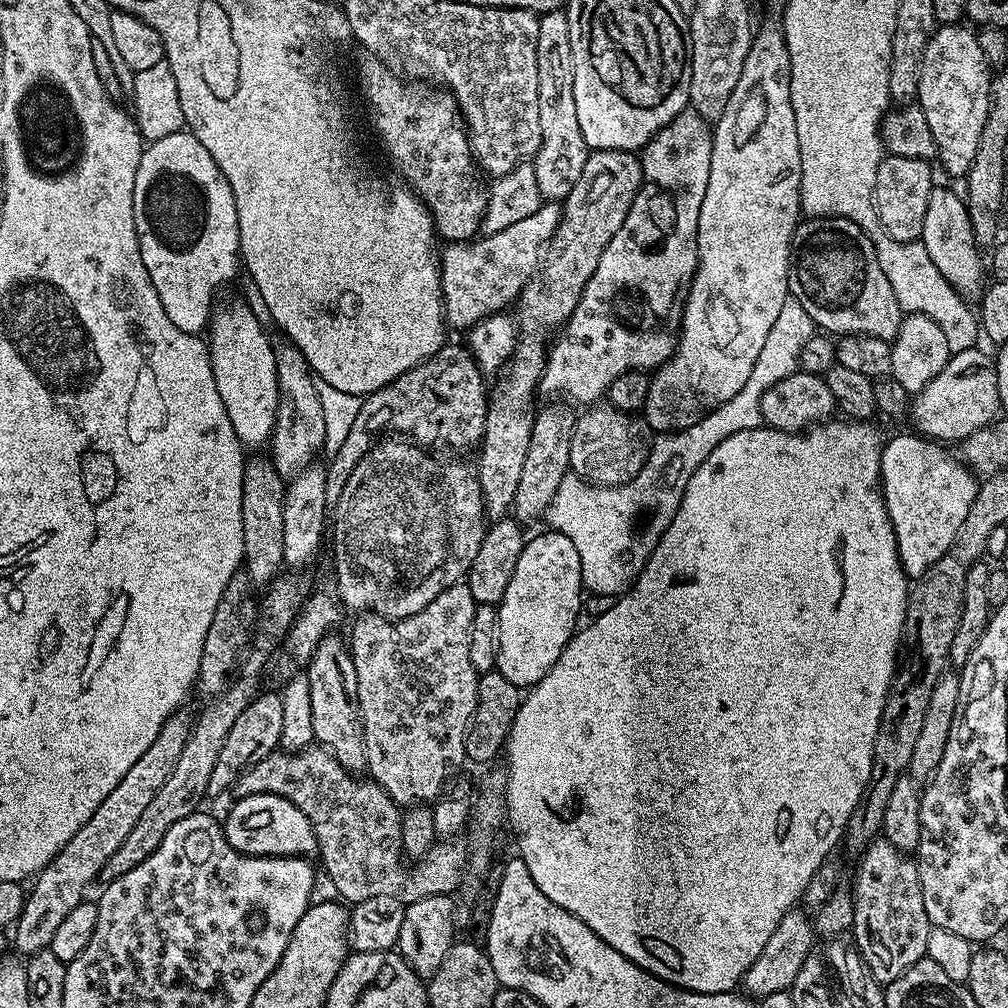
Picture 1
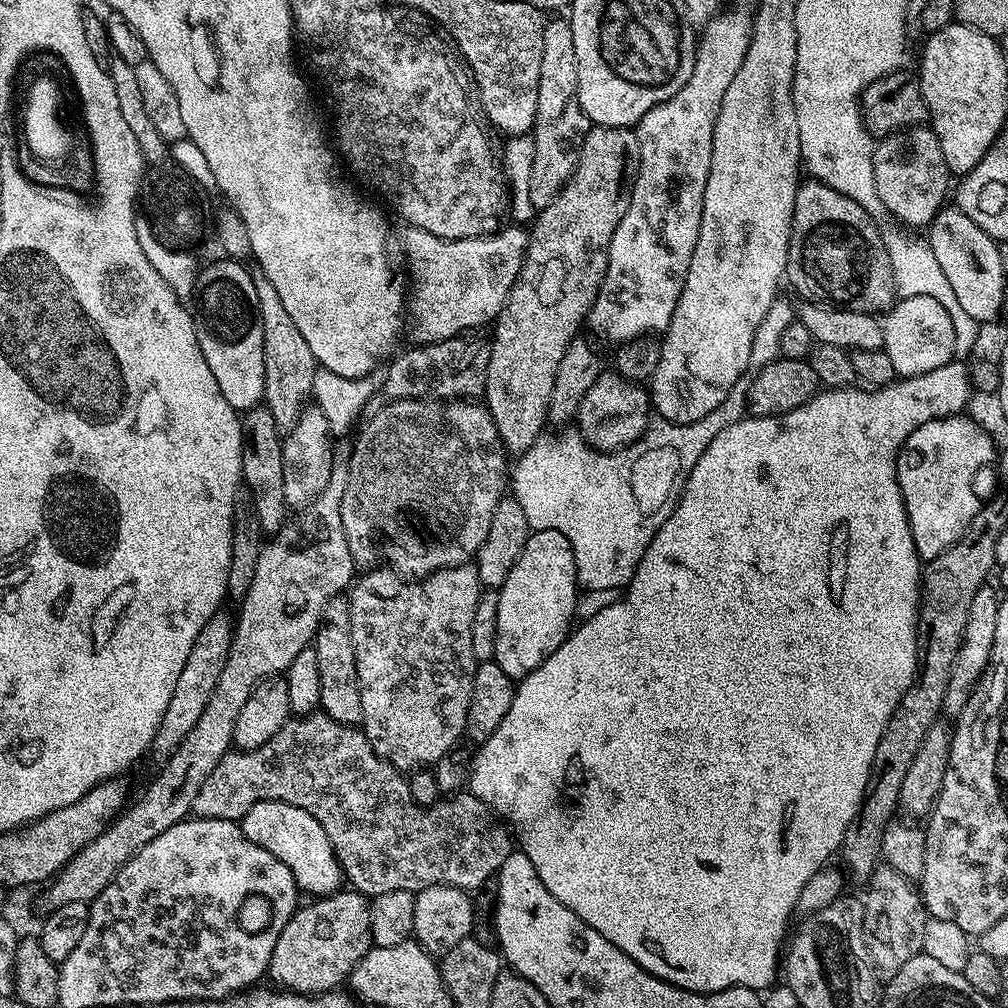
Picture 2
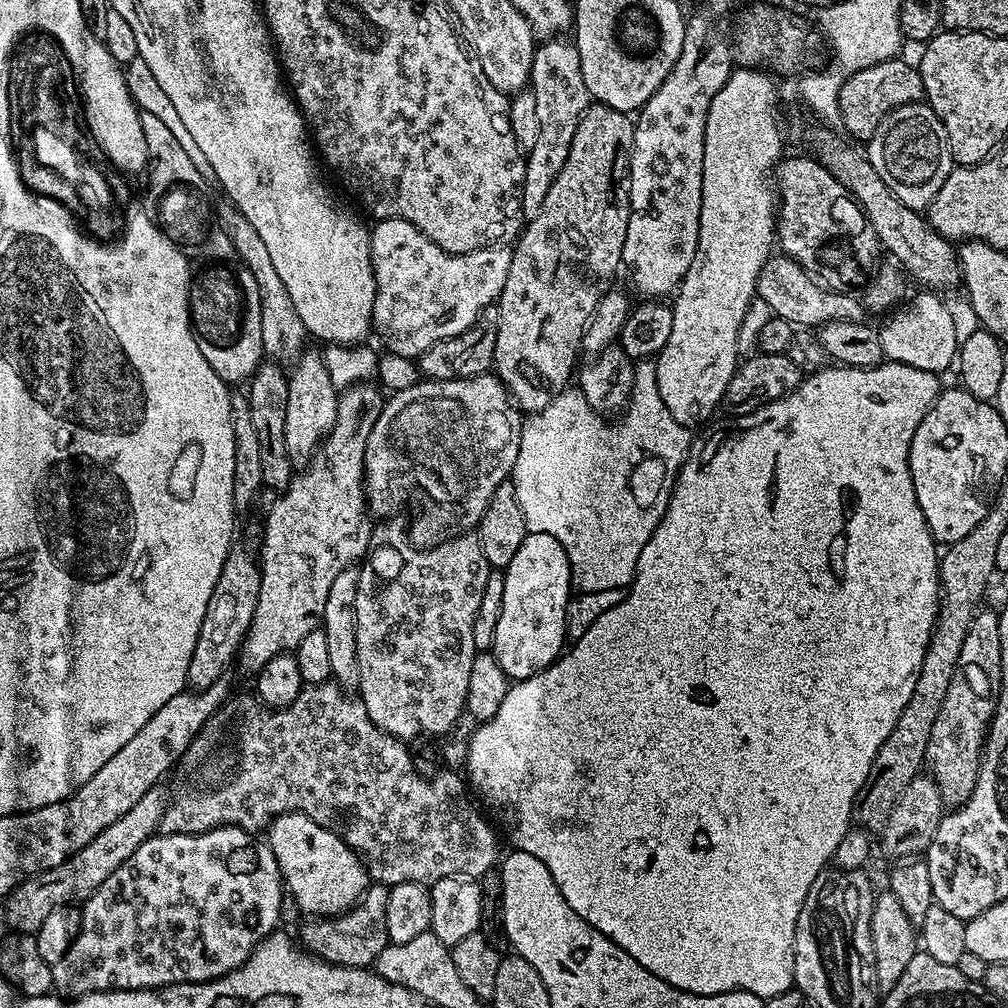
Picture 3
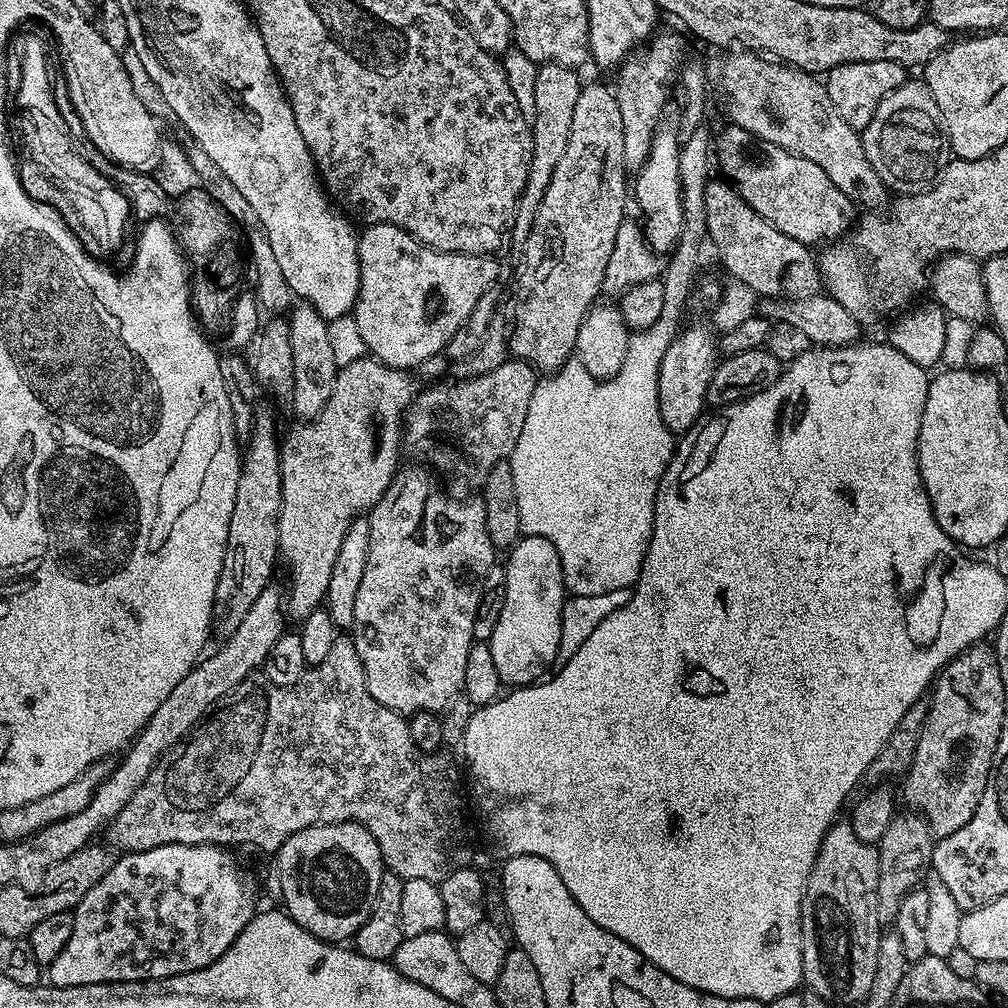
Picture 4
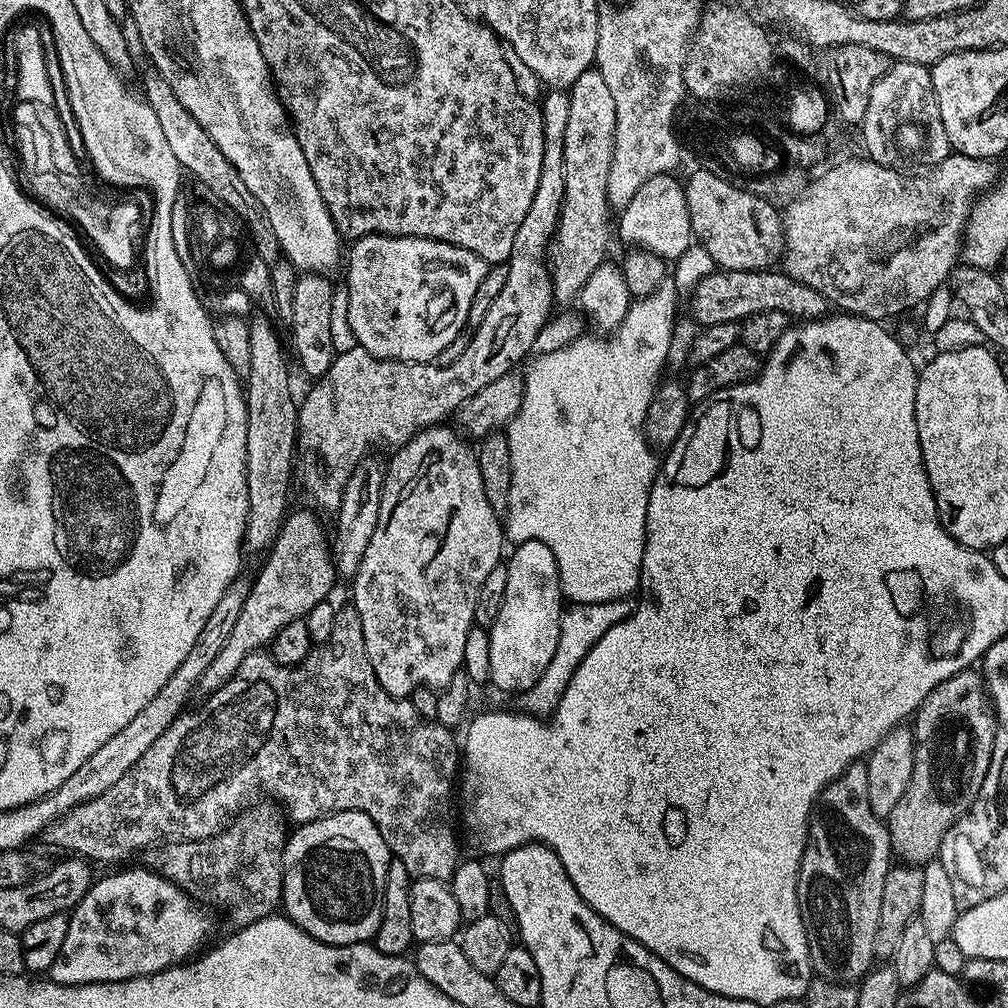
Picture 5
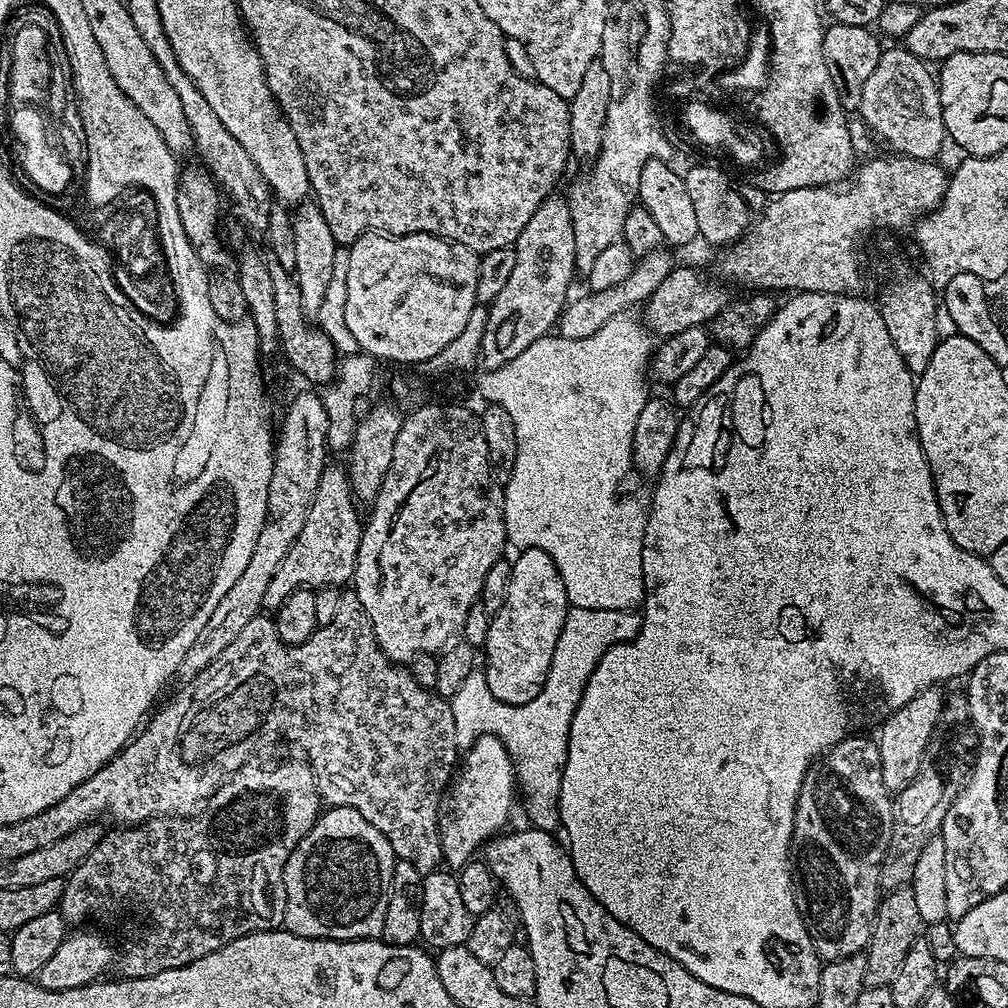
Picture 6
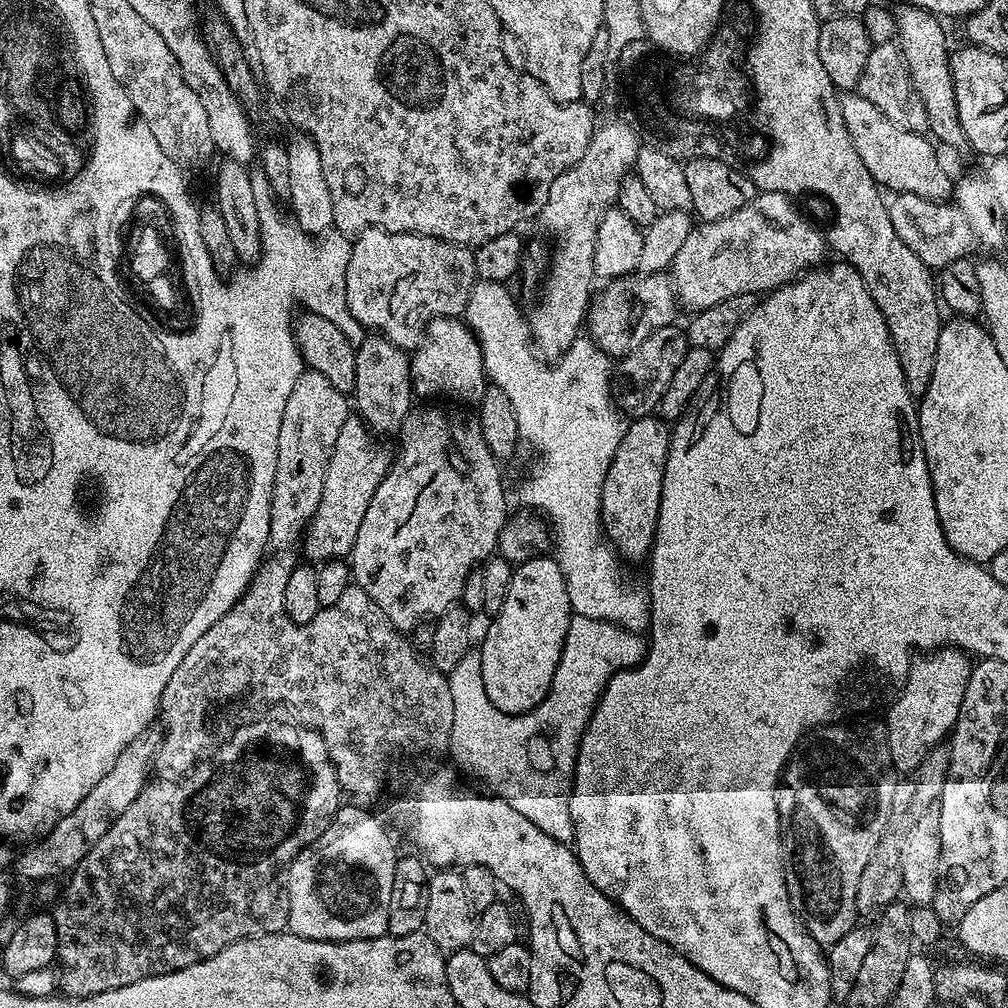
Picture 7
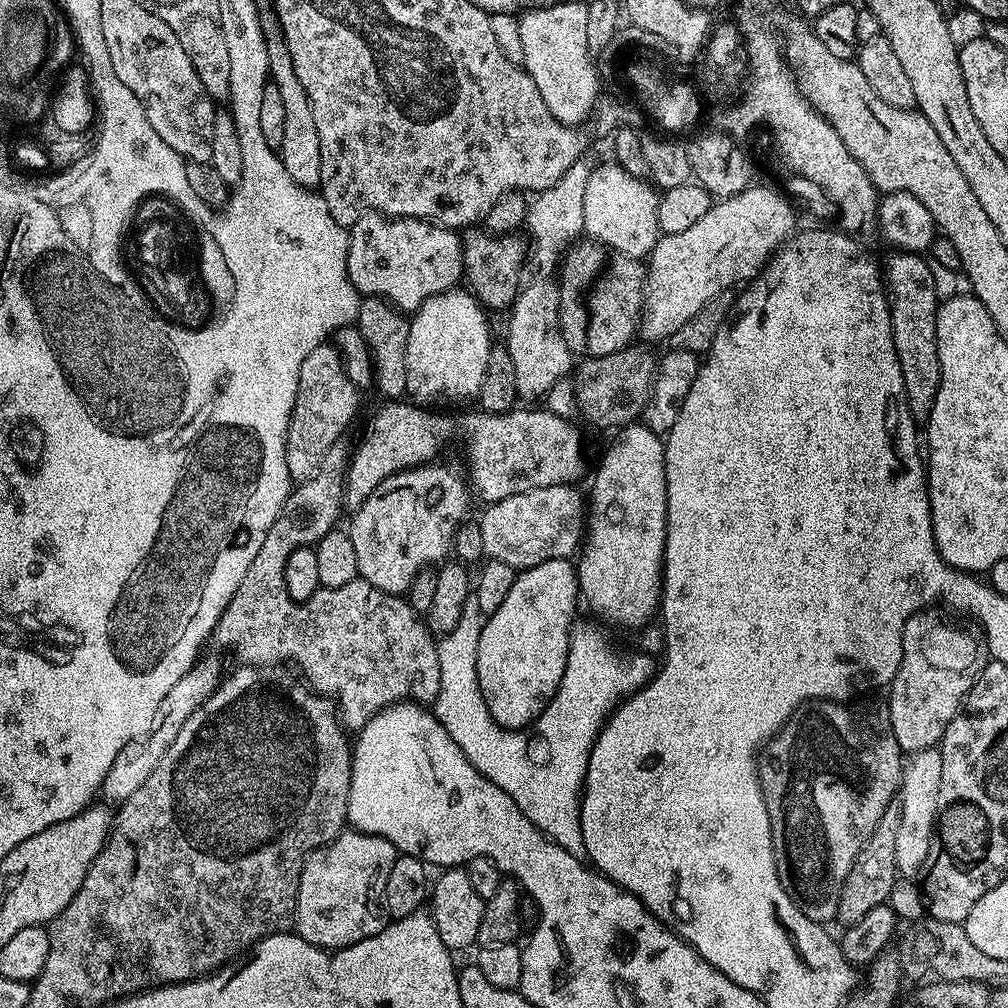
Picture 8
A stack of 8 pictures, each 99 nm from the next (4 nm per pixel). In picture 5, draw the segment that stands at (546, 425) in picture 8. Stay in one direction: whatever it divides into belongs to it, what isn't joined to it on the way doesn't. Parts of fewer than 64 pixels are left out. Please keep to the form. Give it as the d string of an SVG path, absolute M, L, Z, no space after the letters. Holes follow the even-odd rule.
M315 511L294 512L281 524L272 547L267 549L268 561L261 566L256 581L251 581L246 602L242 602L242 611L238 613L238 622L234 622L234 630L230 630L230 638L226 638L226 646L218 650L218 658L206 666L206 674L202 674L196 684L196 692L202 694L201 697L207 698L226 686L244 659L271 645L274 634L278 634L282 626L303 620L318 602L329 599L328 591L332 583L337 583L338 577L326 532L324 536L324 528Z

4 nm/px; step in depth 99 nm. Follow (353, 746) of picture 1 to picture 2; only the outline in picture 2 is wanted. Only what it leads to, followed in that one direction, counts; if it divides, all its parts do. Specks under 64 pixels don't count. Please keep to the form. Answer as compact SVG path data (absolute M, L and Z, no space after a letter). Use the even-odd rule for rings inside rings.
M341 594L326 602L320 625L316 631L314 647L318 654L318 672L322 681L320 708L339 724L359 725L362 721L362 690L358 682L358 666L354 654L354 638L350 630L348 596Z

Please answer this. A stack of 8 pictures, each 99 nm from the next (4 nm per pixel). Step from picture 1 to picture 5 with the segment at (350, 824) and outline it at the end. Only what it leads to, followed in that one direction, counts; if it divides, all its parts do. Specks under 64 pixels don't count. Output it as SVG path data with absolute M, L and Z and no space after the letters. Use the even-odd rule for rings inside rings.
M349 611L348 624L338 622L328 641L315 645L310 655L293 668L276 664L272 655L264 650L250 654L244 659L242 666L234 670L234 676L226 682L226 686L213 692L203 703L201 708L193 707L191 710L181 712L180 717L173 724L166 726L165 732L151 744L150 750L146 750L146 754L142 754L142 758L138 758L138 762L134 762L134 766L130 766L130 770L126 770L126 774L122 774L122 778L118 778L118 782L114 782L114 786L110 786L106 794L98 794L98 798L78 806L50 826L46 826L46 830L42 833L42 840L52 848L61 848L64 851L61 853L75 854L97 865L98 863L112 864L115 860L124 860L127 856L150 847L151 844L159 845L161 842L177 840L205 840L216 836L249 803L247 800L251 796L265 792L268 795L265 797L275 801L287 813L290 820L292 815L293 825L296 826L308 824L312 820L321 820L323 816L346 810L358 810L370 814L374 826L378 826L386 842L389 853L400 860L402 866L406 866L406 870L412 877L421 880L451 881L462 856L462 853L456 849L456 832L452 829L451 820L452 783L455 780L457 783L458 765L462 760L461 753L458 751L457 737L456 740L452 737L455 736L453 729L443 728L436 720L424 720L408 698L397 698L386 690L382 690L382 686L376 680L374 666L370 666L370 658L366 654L366 642L362 638L362 622L356 611Z

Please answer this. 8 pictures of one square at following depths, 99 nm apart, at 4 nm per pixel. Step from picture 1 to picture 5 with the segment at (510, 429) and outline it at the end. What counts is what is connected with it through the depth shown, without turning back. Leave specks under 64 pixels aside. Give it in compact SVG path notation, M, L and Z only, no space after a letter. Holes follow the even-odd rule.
M595 67L588 68L567 89L570 98L570 118L566 125L566 138L564 139L564 157L562 170L564 171L564 197L560 207L560 217L556 227L556 235L548 244L546 264L552 277L552 294L555 303L560 306L577 299L586 286L586 278L598 270L600 264L605 263L604 251L608 248L608 191L606 178L610 174L610 162L614 154L614 130L616 129L616 103L610 95L610 86L602 82L602 74Z

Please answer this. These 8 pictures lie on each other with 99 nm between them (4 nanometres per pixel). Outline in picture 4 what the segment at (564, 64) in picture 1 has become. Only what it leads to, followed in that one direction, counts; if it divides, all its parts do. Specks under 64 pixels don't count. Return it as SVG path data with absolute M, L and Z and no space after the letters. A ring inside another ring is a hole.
M541 64L536 69L534 78L534 118L530 121L532 129L532 161L530 174L526 178L526 186L520 195L516 207L516 217L512 227L512 239L516 242L527 240L534 226L534 218L538 214L538 206L542 206L542 198L546 194L546 186L550 186L550 178L554 178L554 169L558 166L562 154L566 154L566 146L570 142L570 122L574 122L574 105L578 103L578 94L582 87L581 73L574 68L561 64Z

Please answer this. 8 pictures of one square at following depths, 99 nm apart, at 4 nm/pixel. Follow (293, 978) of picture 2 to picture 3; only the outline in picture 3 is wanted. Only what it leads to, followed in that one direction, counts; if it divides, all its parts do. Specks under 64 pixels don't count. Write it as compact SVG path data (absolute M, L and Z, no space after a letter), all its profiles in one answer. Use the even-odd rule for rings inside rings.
M369 883L361 900L348 912L340 916L305 919L300 928L298 940L313 956L331 964L341 964L351 968L367 968L375 965L378 954L390 941L386 934L386 900L389 885Z

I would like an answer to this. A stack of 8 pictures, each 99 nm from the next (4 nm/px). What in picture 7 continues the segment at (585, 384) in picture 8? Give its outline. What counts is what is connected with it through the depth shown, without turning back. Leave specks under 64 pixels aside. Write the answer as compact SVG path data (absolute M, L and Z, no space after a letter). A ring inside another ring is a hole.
M670 323L662 326L662 330L654 330L642 346L634 346L634 350L627 352L619 361L614 372L614 400L625 417L650 416L659 409L662 394L666 394L666 386L670 386L670 378L674 378L674 370L678 370L690 347L687 331L676 327L675 323Z

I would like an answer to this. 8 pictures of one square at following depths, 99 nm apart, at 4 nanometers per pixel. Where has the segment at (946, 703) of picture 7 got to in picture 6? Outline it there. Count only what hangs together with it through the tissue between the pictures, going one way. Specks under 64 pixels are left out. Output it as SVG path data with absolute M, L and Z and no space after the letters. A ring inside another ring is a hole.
M933 686L922 690L902 710L892 713L887 720L879 725L880 736L876 745L880 751L882 762L882 782L890 794L899 794L914 782L914 774L918 774L918 766L922 766L922 754L926 754L926 746L934 734L940 715L944 712L945 693Z

